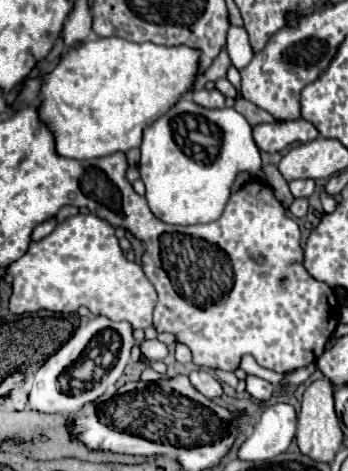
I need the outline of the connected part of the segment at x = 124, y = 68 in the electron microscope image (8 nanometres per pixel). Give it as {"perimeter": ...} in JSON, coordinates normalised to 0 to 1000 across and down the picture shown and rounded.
{"perimeter":[[[348,79],[244,87],[221,104],[175,117],[164,146],[124,168],[118,257],[158,287],[164,325],[204,338],[273,338],[336,321],[371,321],[405,308],[411,274],[474,244],[526,202],[549,197],[566,172],[578,108],[537,96],[474,100],[440,91],[376,91]]]}

